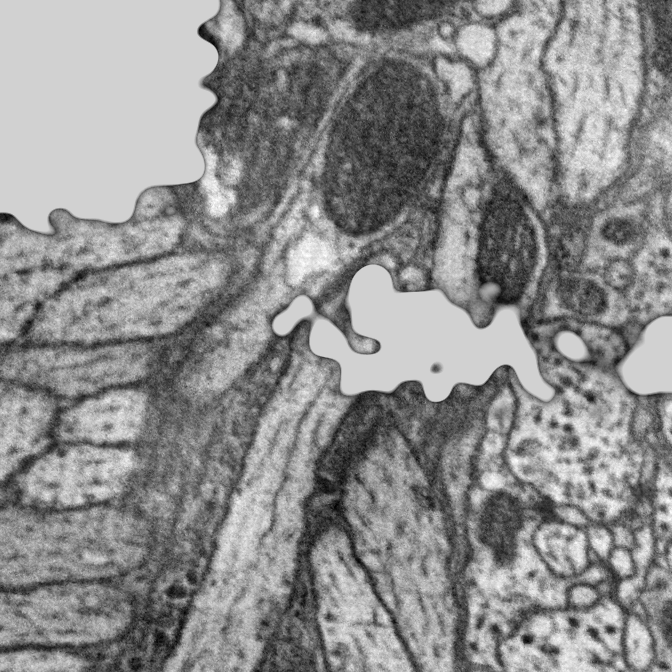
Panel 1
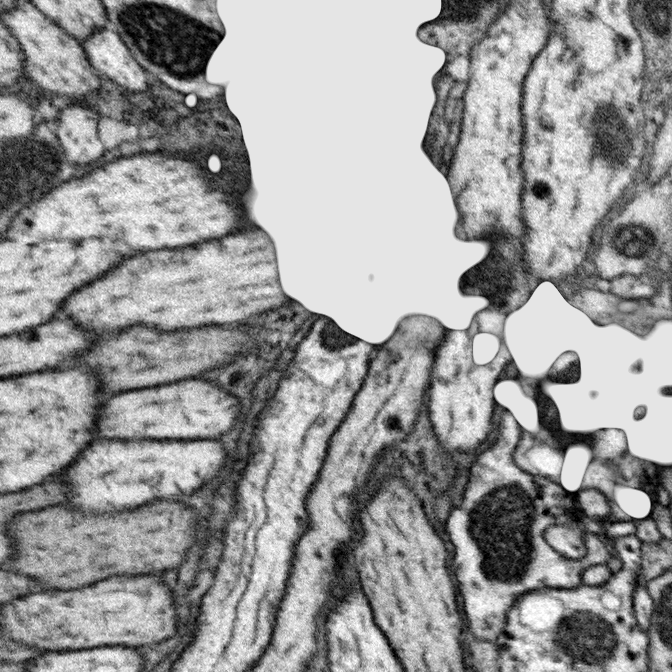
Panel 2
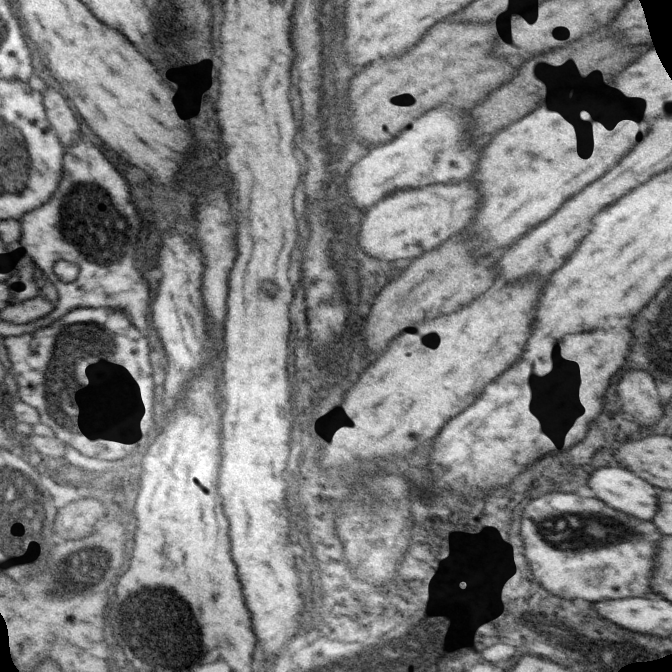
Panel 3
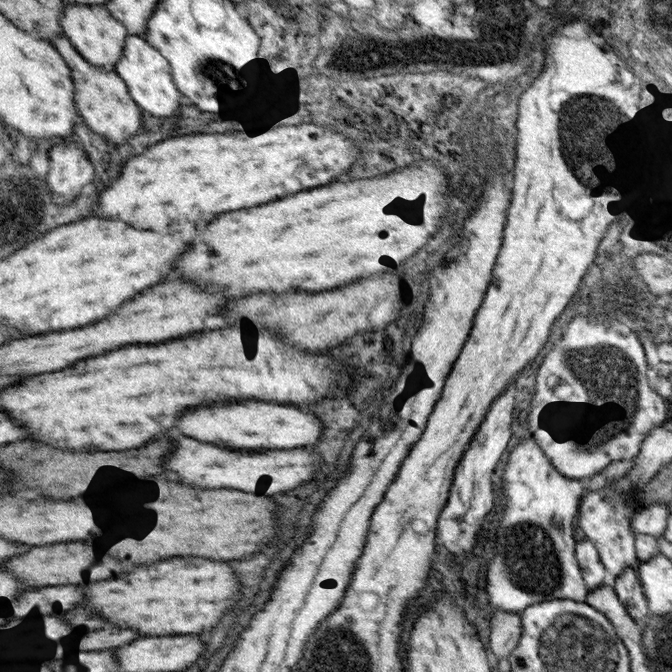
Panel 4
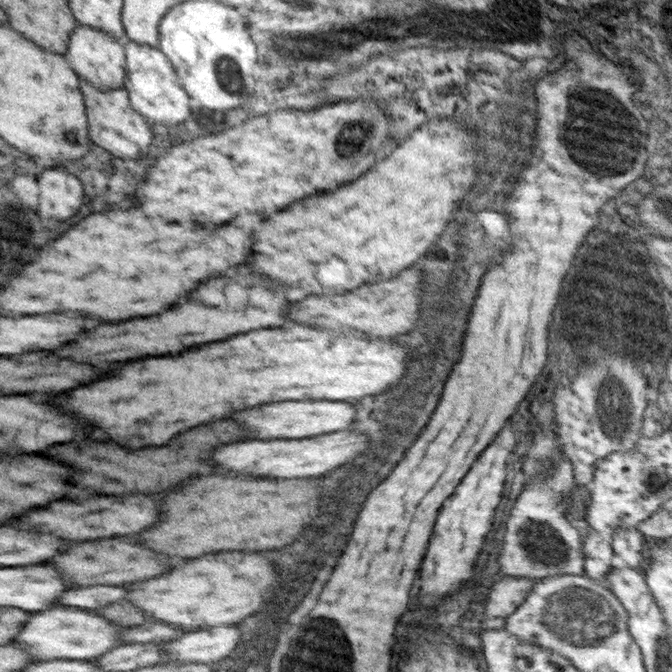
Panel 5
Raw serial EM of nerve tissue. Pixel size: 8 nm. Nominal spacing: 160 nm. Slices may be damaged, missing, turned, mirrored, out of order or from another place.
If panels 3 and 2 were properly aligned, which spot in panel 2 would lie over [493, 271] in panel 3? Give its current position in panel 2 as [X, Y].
[160, 332]

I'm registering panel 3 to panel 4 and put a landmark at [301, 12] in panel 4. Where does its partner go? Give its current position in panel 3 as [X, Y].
[512, 626]

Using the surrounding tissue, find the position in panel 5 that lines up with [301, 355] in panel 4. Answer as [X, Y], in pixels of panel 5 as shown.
[299, 356]

